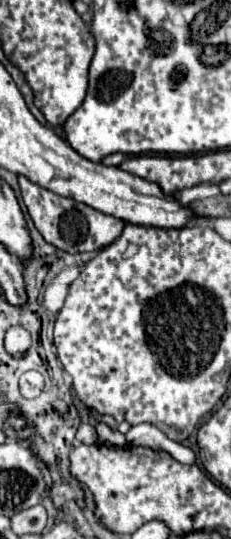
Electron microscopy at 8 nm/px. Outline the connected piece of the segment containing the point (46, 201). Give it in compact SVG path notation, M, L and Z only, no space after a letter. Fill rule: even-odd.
M18 176L20 190L22 190L22 200L28 208L28 214L38 228L38 232L44 236L44 240L62 252L68 254L82 254L82 252L92 252L98 248L108 246L114 242L122 228L124 222L116 220L114 216L104 216L102 212L96 212L94 208L88 208L86 204L78 204L70 198L56 196L54 192L48 192L46 188L40 188L38 184L32 184L26 176Z

